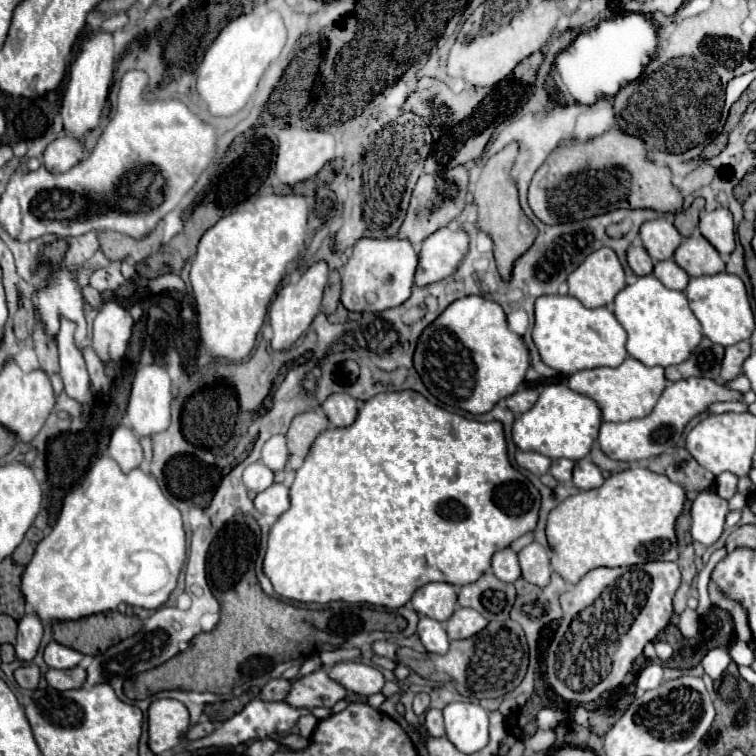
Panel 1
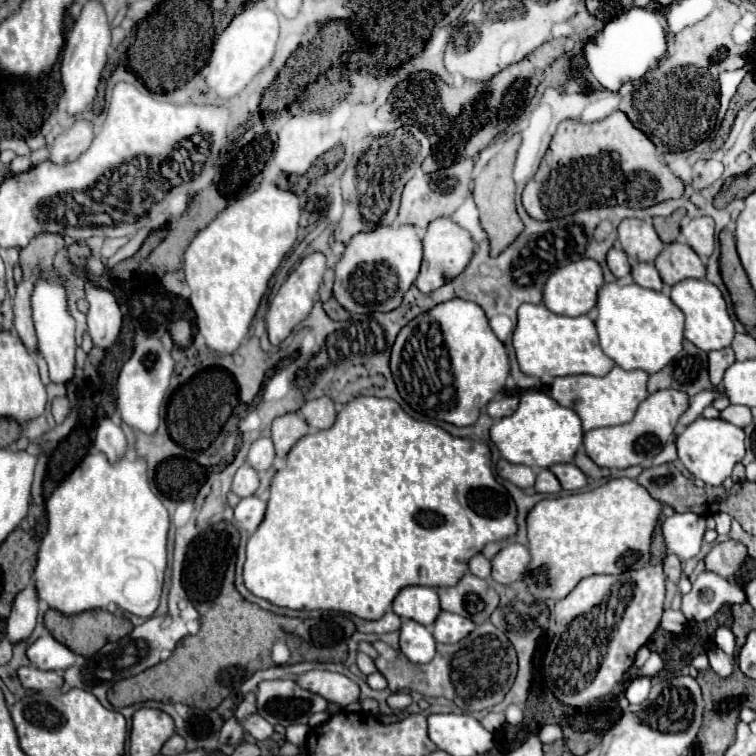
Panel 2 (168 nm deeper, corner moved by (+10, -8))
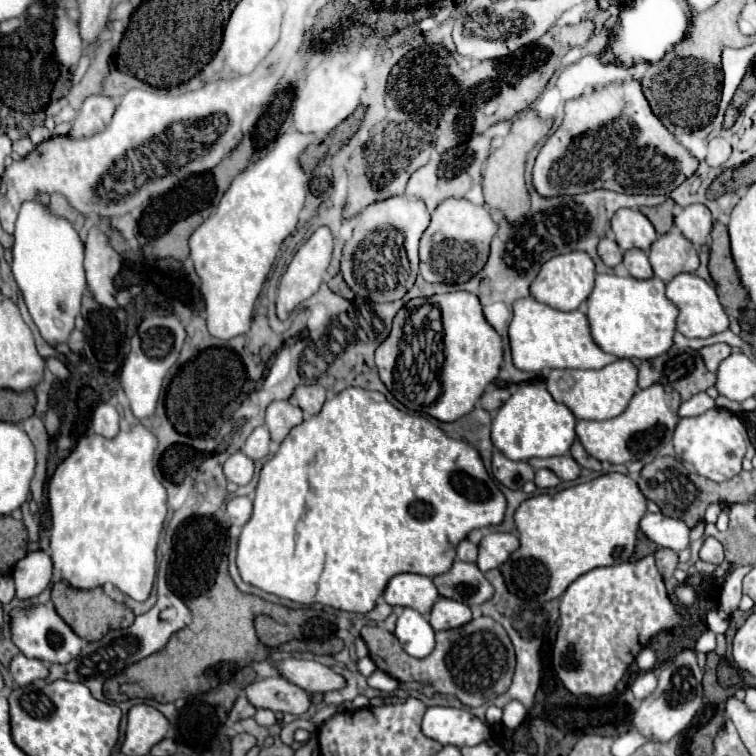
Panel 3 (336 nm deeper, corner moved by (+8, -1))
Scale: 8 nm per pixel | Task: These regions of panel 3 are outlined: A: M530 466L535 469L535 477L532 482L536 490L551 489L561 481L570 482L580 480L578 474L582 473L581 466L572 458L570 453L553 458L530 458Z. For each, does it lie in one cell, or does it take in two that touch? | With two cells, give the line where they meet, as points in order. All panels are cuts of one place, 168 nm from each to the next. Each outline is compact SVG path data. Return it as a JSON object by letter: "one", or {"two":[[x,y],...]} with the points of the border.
{"A":{"two":[[535,470],[538,468],[549,469],[560,481]]}}

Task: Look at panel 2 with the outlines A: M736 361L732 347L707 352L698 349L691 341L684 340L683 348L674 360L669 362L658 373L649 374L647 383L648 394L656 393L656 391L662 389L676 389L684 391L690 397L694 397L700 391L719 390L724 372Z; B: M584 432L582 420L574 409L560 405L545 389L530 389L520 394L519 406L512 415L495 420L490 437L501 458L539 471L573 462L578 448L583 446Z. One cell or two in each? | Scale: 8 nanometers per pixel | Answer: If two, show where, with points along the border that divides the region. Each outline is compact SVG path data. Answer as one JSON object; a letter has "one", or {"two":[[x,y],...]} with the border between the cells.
{"A":{"two":[[708,352],[708,377],[714,385],[719,387]]},"B":"one"}

